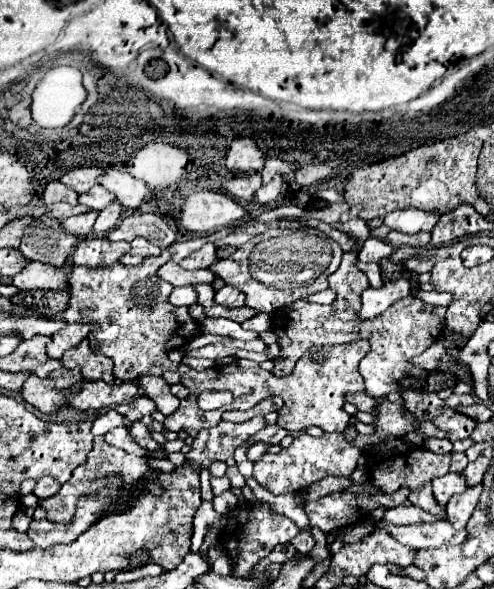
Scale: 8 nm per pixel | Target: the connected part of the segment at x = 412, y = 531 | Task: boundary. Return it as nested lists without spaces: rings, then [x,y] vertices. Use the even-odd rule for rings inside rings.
[[[434,521],[434,523],[416,523],[416,525],[382,525],[376,523],[376,527],[384,527],[392,533],[396,541],[402,545],[408,545],[410,549],[428,549],[428,547],[442,547],[442,545],[460,545],[466,541],[468,531],[454,531],[448,521]]]

